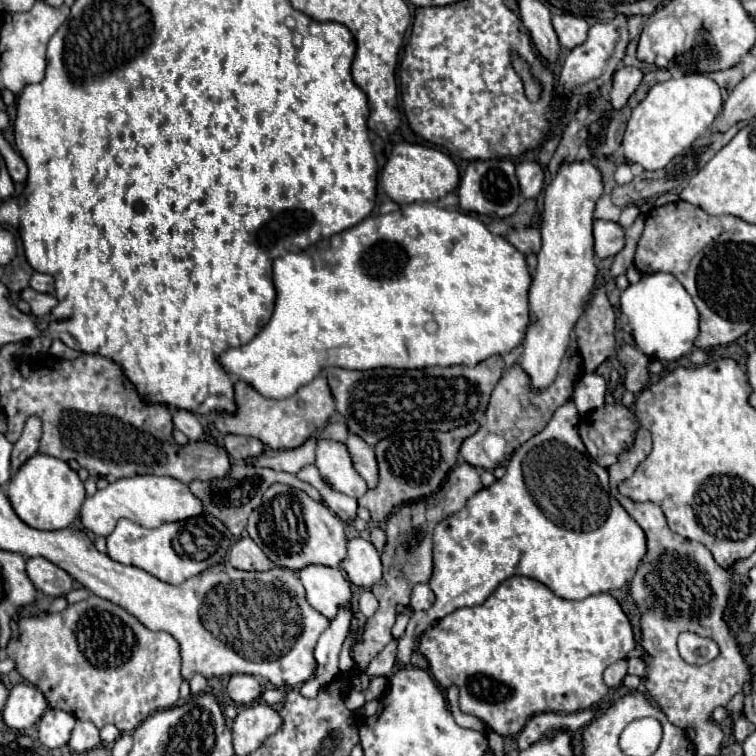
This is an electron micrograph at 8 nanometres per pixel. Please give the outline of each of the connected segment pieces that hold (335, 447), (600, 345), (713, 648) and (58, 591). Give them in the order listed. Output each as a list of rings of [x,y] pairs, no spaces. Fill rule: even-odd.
[[[332,439],[318,441],[316,467],[324,477],[324,481],[344,495],[358,499],[368,491],[368,485],[352,465],[346,445],[340,441],[332,441]]]
[[[604,285],[592,297],[588,311],[574,327],[574,339],[584,359],[584,369],[594,371],[606,357],[614,355],[614,311],[604,295]]]
[[[683,632],[679,635],[677,647],[680,656],[690,665],[704,665],[716,659],[716,655],[720,653],[716,641],[690,632]],[[700,655],[706,655],[706,659],[702,659]]]
[[[44,557],[28,559],[26,573],[28,573],[30,581],[34,583],[34,587],[44,595],[60,597],[72,589],[72,577]]]

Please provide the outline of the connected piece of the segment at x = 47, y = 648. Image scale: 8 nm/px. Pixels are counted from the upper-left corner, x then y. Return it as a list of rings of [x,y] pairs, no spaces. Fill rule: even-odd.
[[[96,595],[68,605],[60,613],[20,619],[18,637],[8,641],[6,653],[16,663],[16,671],[26,681],[36,685],[54,709],[68,711],[82,721],[92,721],[98,729],[112,723],[122,733],[132,733],[148,715],[170,709],[178,703],[182,675],[180,649],[176,639],[168,633],[154,633],[146,629],[134,615]]]

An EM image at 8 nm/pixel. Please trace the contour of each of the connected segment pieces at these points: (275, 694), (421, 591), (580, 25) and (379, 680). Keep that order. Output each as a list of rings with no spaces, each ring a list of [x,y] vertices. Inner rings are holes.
[[[268,689],[268,691],[264,691],[264,693],[262,693],[262,701],[264,701],[264,703],[268,703],[270,707],[274,707],[274,705],[278,705],[278,703],[282,703],[282,701],[284,701],[284,691]]]
[[[426,583],[416,585],[414,591],[412,591],[412,601],[410,601],[412,611],[428,609],[428,607],[432,607],[432,603],[434,603],[434,593],[432,593],[432,589],[430,589]]]
[[[570,13],[556,14],[552,17],[552,25],[560,45],[566,49],[572,49],[587,39],[589,24],[584,17],[574,17]]]
[[[376,677],[376,679],[372,679],[370,685],[368,685],[368,689],[364,691],[366,699],[370,701],[370,699],[378,699],[378,697],[382,697],[382,693],[384,693],[384,689],[386,689],[386,683],[388,683],[386,677]]]

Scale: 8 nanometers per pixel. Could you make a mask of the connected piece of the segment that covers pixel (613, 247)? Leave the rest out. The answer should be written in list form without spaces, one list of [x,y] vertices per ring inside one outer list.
[[[594,221],[594,251],[600,259],[614,257],[624,247],[624,229],[614,221]]]

